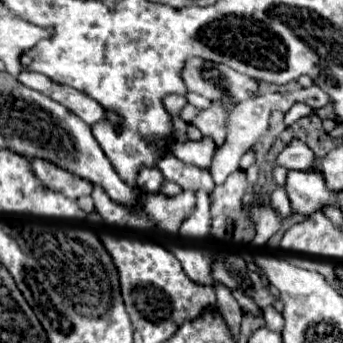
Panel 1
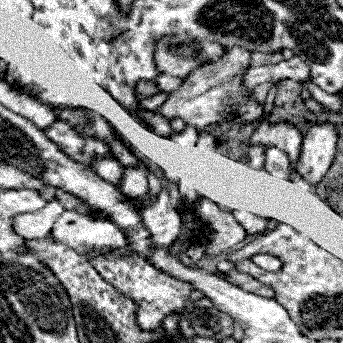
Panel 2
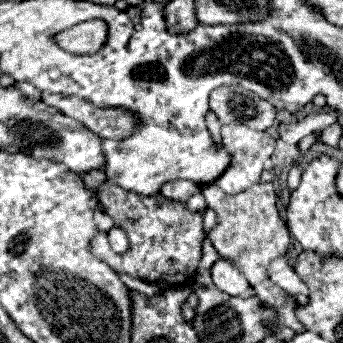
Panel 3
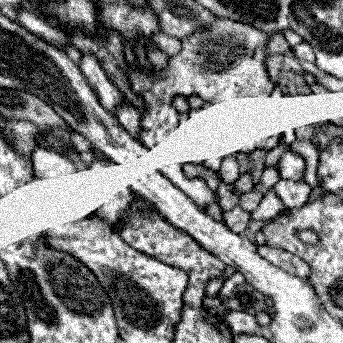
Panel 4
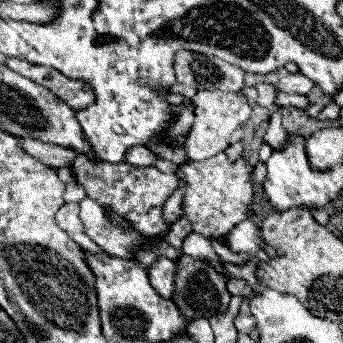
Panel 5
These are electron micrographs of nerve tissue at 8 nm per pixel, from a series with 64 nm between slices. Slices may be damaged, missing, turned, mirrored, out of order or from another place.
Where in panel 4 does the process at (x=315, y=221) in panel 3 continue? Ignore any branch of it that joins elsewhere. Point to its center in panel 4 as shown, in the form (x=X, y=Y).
(x=291, y=166)

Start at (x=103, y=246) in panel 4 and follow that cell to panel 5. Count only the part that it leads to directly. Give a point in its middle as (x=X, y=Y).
(x=132, y=316)

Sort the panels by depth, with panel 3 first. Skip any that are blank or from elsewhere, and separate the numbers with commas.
3, 5, 1, 2, 4

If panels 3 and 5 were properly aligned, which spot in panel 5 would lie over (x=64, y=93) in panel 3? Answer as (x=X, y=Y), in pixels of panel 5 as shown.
(x=33, y=63)

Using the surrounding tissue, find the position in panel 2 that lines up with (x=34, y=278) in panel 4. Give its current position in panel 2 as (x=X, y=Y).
(x=1, y=292)

